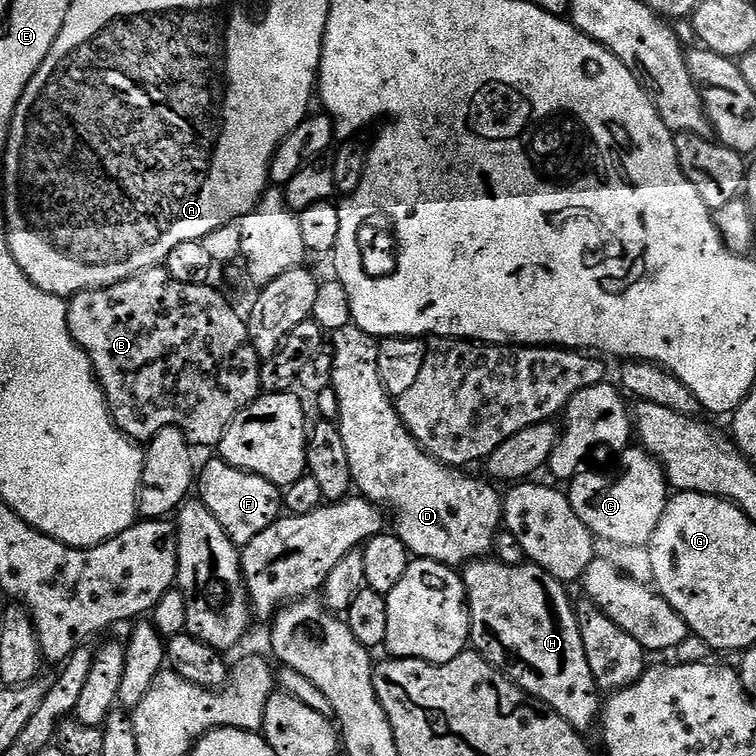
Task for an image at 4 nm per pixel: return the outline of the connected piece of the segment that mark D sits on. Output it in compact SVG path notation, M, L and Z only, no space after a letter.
M354 323L342 326L330 336L330 386L337 395L336 420L342 434L342 443L346 446L346 458L350 461L350 474L355 491L390 516L392 512L393 518L396 519L394 535L407 546L413 557L449 566L464 566L487 557L491 553L488 551L491 550L492 543L496 540L496 531L501 531L504 519L501 493L496 493L487 479L475 480L474 477L467 476L467 471L440 464L433 456L421 450L397 414L393 397L389 396L382 386L382 378L378 378L377 343L377 337L366 334L366 330Z

